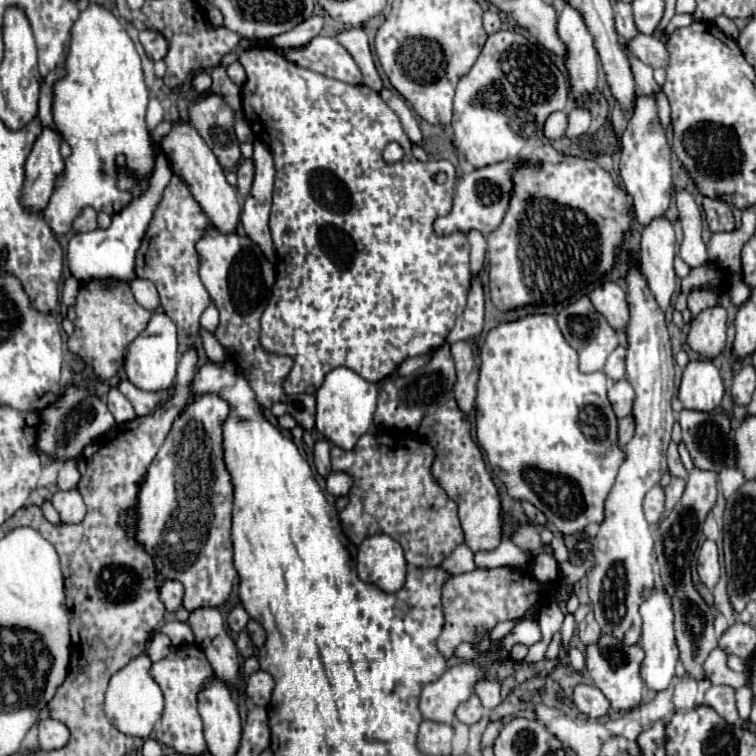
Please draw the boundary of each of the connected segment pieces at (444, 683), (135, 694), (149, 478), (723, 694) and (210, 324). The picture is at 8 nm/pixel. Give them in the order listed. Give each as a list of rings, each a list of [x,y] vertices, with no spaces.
[[[455,665],[447,669],[441,679],[429,683],[421,691],[419,711],[423,719],[451,725],[459,703],[469,699],[479,679],[485,679],[481,665]]]
[[[147,653],[133,657],[125,667],[121,667],[111,677],[107,693],[105,693],[105,713],[111,721],[111,725],[131,737],[147,739],[163,713],[163,693],[161,693],[159,685],[155,683],[155,679],[149,675],[151,665],[153,663]]]
[[[165,443],[155,461],[151,463],[147,475],[145,475],[145,481],[143,481],[143,487],[141,487],[141,493],[139,493],[139,503],[137,503],[137,539],[145,545],[145,549],[149,549],[151,557],[153,553],[157,553],[157,545],[161,541],[161,533],[167,525],[167,521],[173,517],[175,509],[179,507],[179,501],[177,501],[177,485],[175,485],[175,477],[173,477],[173,453],[169,457],[169,447],[173,447],[171,443]]]
[[[711,685],[709,691],[705,693],[705,705],[711,707],[729,725],[741,725],[735,707],[735,689],[725,685]]]
[[[211,303],[211,305],[203,311],[203,315],[201,315],[201,327],[205,327],[207,331],[213,333],[213,329],[217,329],[217,321],[219,321],[219,311],[217,311],[217,307]]]

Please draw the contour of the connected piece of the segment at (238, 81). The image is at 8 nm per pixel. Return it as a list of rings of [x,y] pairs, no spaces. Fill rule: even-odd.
[[[231,63],[227,67],[227,73],[229,73],[229,77],[231,77],[231,81],[235,85],[243,85],[245,83],[245,69],[243,69],[241,63]]]

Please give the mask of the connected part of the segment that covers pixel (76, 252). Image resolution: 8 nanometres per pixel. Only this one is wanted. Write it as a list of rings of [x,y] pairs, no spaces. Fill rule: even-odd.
[[[163,153],[155,159],[155,169],[149,177],[147,189],[135,197],[123,211],[113,215],[113,223],[109,229],[95,229],[87,233],[75,233],[69,239],[67,245],[67,265],[71,269],[71,275],[79,281],[85,281],[85,277],[121,277],[121,281],[131,281],[135,277],[135,255],[141,245],[141,239],[147,231],[147,225],[157,209],[157,205],[163,199],[163,191],[169,185],[173,177],[171,165]]]

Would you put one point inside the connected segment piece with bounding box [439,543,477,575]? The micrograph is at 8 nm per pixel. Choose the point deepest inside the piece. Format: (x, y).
(461, 560)

